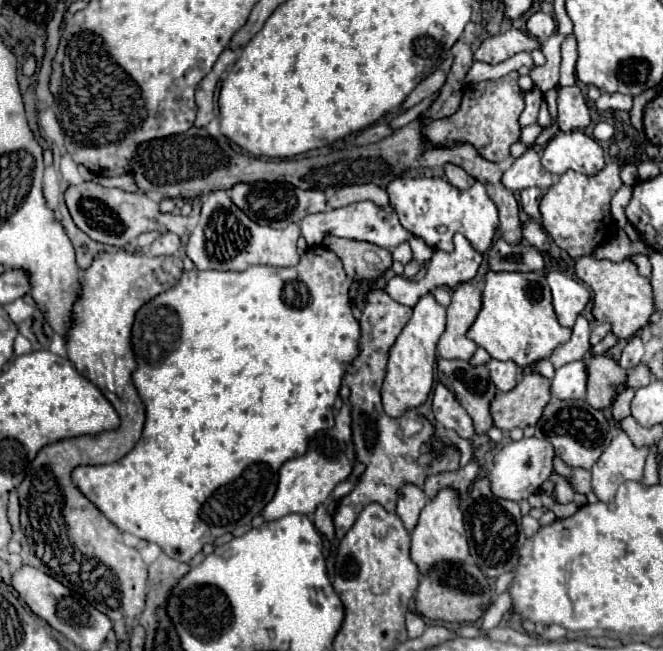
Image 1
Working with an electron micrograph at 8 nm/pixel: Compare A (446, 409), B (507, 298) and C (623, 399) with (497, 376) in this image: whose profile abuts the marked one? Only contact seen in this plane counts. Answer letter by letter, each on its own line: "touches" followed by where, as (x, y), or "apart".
A: apart
B: touches (508, 360)
C: apart

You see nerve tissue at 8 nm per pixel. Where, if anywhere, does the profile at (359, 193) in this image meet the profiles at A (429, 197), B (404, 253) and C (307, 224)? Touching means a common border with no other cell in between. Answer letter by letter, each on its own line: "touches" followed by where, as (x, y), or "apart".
A: touches (388, 196)
B: apart
C: touches (360, 201)

